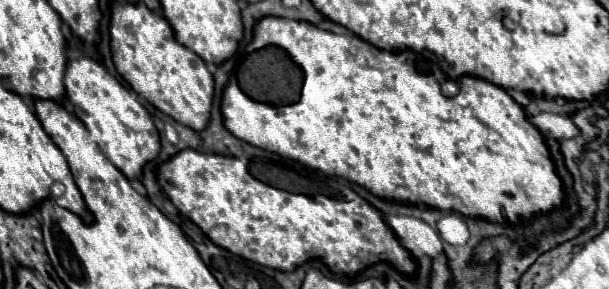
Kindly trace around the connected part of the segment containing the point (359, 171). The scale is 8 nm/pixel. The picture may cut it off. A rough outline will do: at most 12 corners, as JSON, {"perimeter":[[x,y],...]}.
{"perimeter":[[259,20],[227,130],[499,224],[563,204],[503,88]]}

